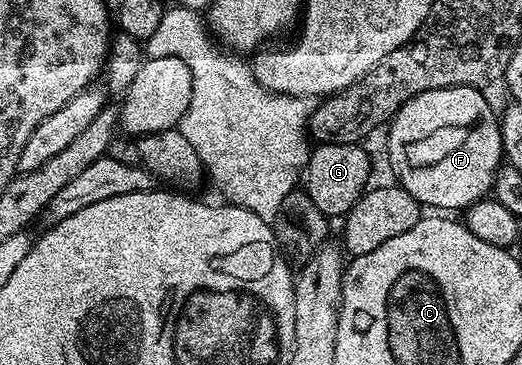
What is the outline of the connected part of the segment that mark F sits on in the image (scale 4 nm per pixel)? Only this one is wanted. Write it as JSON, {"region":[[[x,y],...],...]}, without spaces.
{"region":[[[477,87],[432,89],[402,104],[390,120],[386,151],[390,154],[390,167],[398,178],[395,179],[397,186],[412,193],[412,197],[423,208],[437,209],[442,213],[462,213],[493,192],[494,179],[504,163],[502,135],[499,116],[496,113],[494,116],[489,101],[482,95],[485,94]]]}

